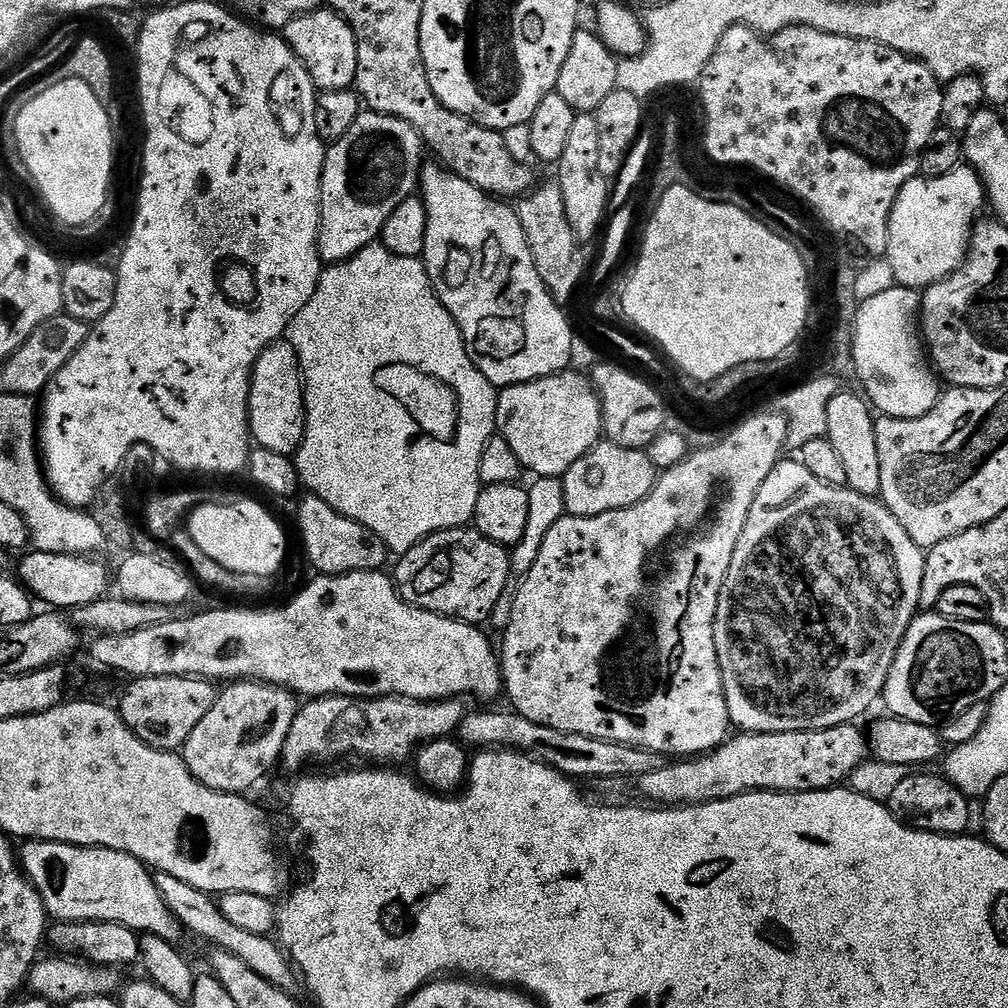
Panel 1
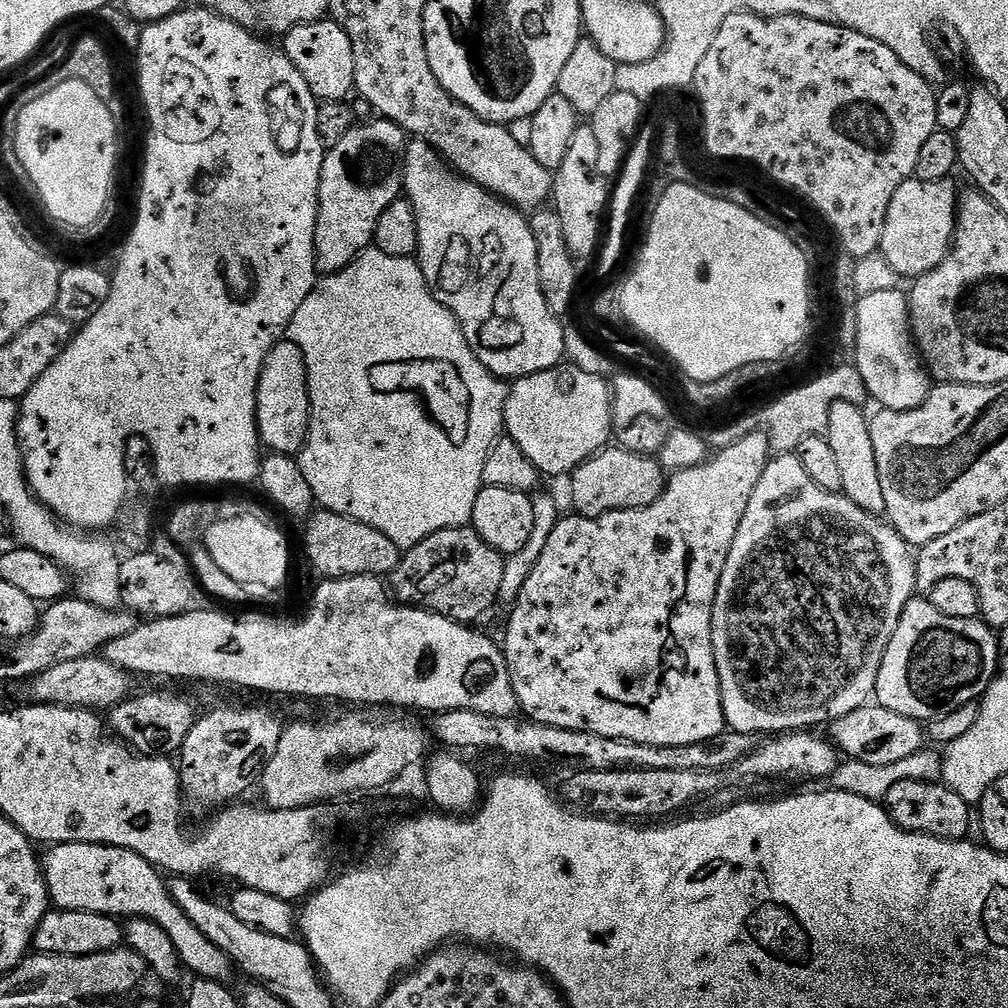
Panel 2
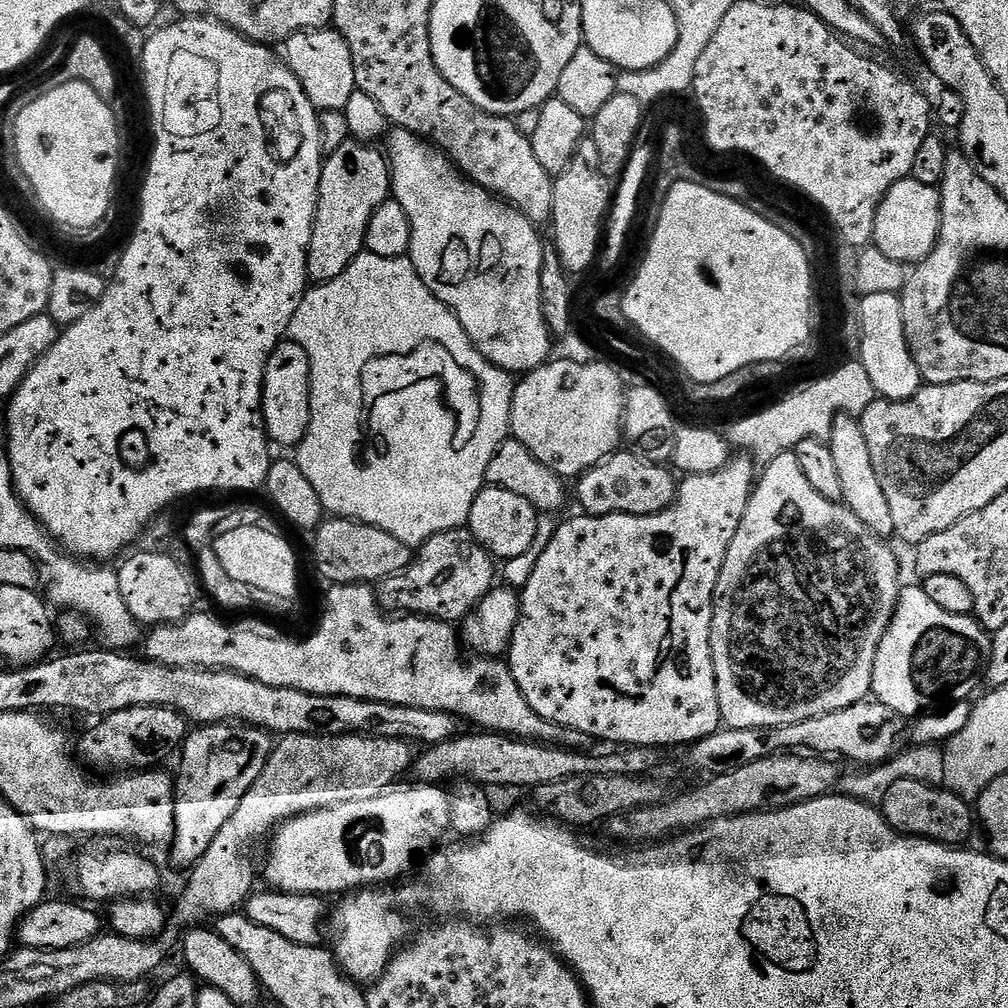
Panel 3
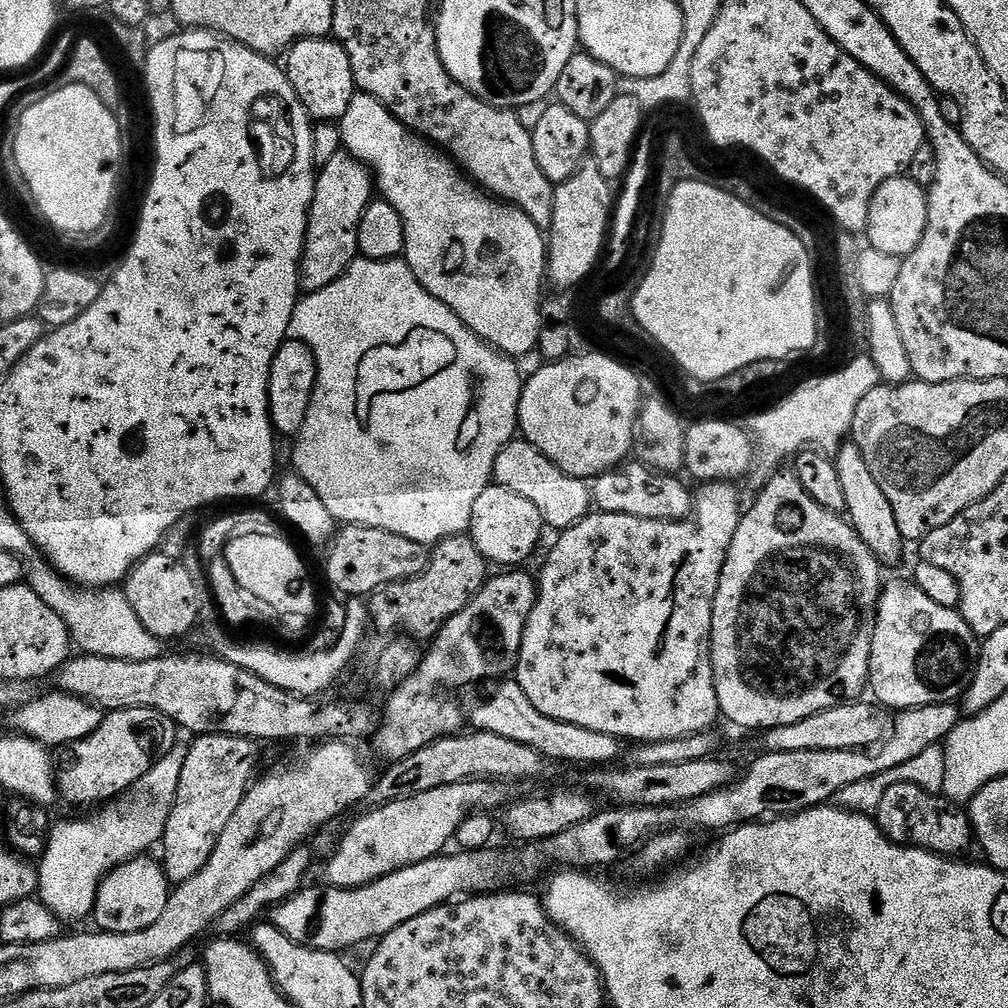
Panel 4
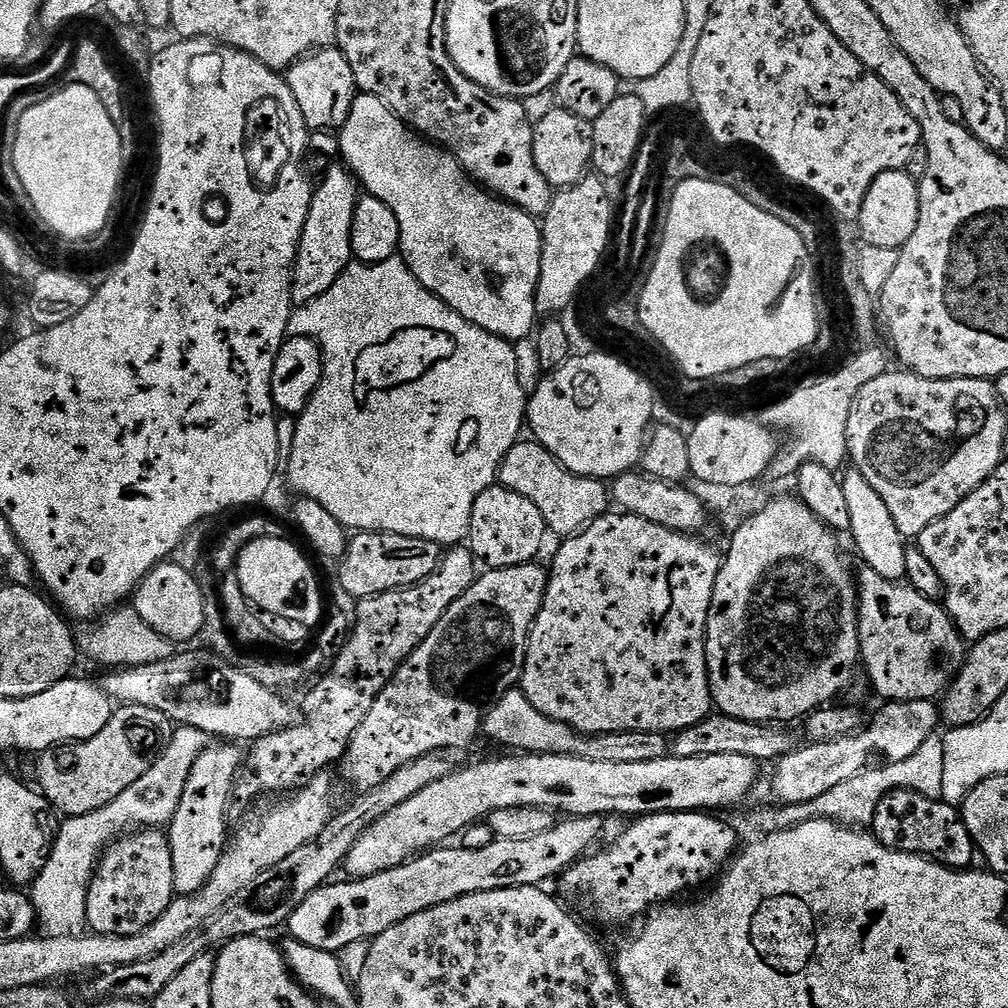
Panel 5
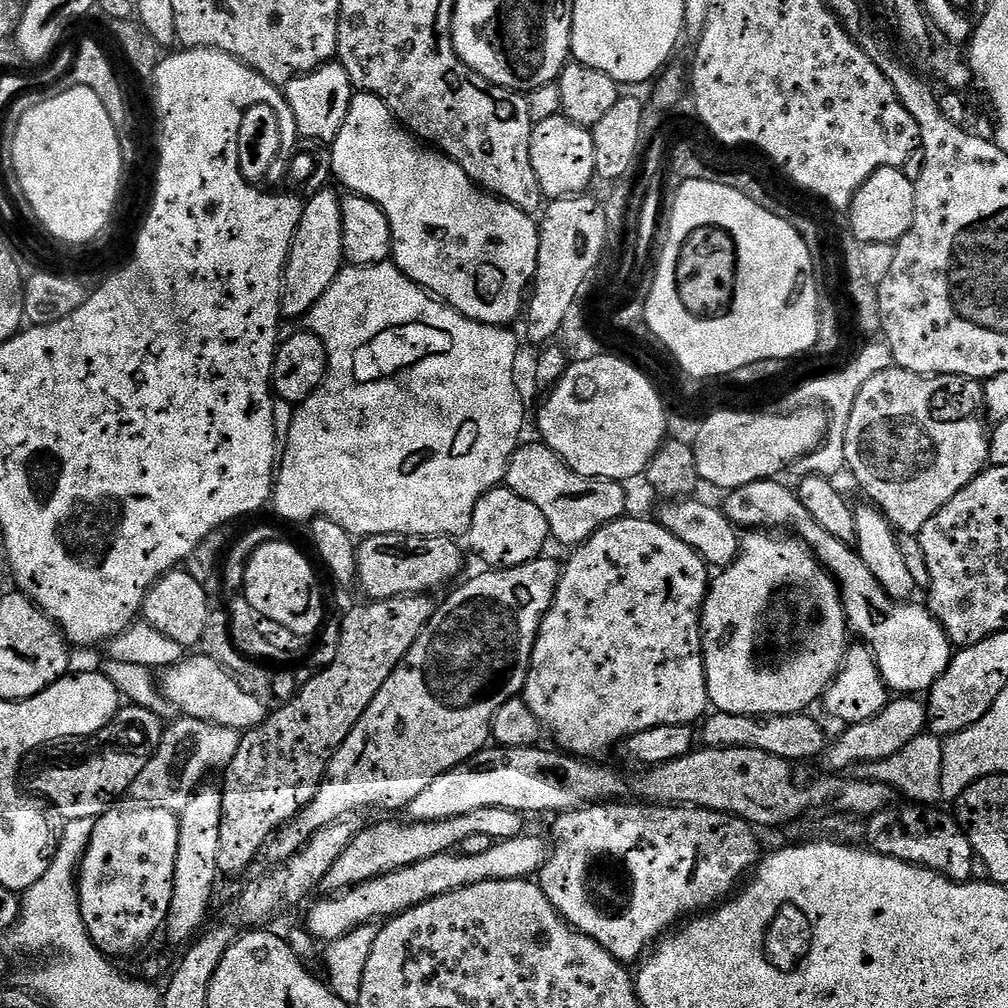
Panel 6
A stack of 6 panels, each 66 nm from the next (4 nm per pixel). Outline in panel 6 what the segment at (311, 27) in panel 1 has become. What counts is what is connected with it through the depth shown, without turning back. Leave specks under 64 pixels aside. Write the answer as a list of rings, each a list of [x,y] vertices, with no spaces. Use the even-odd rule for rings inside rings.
[[[338,62],[323,64],[305,76],[294,78],[283,85],[284,96],[290,106],[290,114],[294,114],[297,137],[305,140],[316,140],[319,144],[331,146],[342,134],[342,126],[346,122],[346,114],[350,114],[350,102],[354,95],[350,74]]]

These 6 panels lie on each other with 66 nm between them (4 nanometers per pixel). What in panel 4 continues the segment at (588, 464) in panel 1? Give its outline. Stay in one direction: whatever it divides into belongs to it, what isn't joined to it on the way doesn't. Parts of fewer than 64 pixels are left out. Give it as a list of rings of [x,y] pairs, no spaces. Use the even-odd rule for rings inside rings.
[[[625,462],[591,481],[592,503],[601,512],[617,512],[647,520],[682,520],[692,511],[693,493],[676,474],[651,471],[645,464]]]

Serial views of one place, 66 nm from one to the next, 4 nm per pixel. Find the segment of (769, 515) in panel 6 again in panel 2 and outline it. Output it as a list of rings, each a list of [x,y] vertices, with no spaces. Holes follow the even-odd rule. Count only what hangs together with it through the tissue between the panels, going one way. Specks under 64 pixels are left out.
[[[914,598],[906,610],[902,610],[902,618],[898,618],[898,630],[894,630],[890,646],[886,646],[882,670],[878,670],[875,699],[881,708],[894,710],[894,714],[902,714],[906,718],[921,722],[940,720],[943,716],[954,714],[958,706],[966,706],[966,702],[979,701],[996,679],[999,668],[998,636],[983,619],[950,618],[942,614],[942,610],[934,610],[927,598]]]

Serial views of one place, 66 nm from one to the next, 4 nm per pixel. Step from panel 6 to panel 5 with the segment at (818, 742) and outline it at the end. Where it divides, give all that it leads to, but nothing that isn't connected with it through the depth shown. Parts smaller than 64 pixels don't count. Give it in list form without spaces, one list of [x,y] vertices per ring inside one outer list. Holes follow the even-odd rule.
[[[710,714],[702,722],[675,733],[670,752],[678,758],[706,758],[706,754],[746,754],[746,758],[754,758],[757,762],[775,762],[798,747],[795,734],[784,728],[787,727],[775,723],[755,724],[742,718]]]

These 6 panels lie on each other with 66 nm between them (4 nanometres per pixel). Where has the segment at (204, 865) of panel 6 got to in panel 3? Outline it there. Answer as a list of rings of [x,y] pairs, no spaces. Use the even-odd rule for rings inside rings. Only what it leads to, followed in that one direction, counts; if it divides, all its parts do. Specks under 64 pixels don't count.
[[[209,724],[189,731],[179,749],[180,769],[174,772],[174,834],[170,851],[172,860],[183,870],[210,850],[210,842],[218,838],[218,830],[230,822],[230,814],[238,810],[242,798],[258,782],[258,774],[266,766],[274,747],[274,740],[263,728]]]

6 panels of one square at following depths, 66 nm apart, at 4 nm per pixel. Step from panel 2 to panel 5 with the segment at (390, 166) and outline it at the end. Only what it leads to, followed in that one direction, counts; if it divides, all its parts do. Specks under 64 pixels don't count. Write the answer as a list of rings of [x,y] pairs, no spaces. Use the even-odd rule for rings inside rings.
[[[333,163],[329,168],[332,169],[321,178],[320,184],[318,180],[315,185],[310,210],[306,214],[306,226],[302,226],[300,245],[292,267],[292,303],[296,306],[314,302],[314,298],[326,294],[326,290],[338,282],[338,278],[354,260],[352,227],[354,210],[362,189],[343,163]]]

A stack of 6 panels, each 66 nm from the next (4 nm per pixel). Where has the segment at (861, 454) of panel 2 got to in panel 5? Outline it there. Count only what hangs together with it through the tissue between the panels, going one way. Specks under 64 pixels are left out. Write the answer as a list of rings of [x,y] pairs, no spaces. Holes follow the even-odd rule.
[[[845,471],[842,479],[846,502],[850,502],[850,539],[856,543],[857,554],[864,559],[863,563],[870,570],[882,574],[882,578],[903,581],[906,577],[906,550],[909,545],[898,526],[894,526],[894,517],[890,515],[890,510],[886,510],[886,502],[878,498],[878,490],[874,490],[874,486],[870,486],[870,482],[866,482],[860,472]]]

